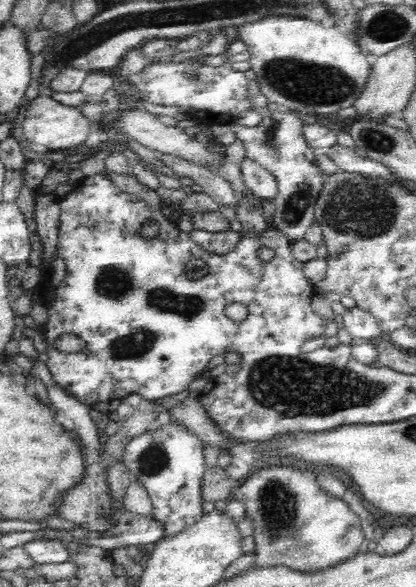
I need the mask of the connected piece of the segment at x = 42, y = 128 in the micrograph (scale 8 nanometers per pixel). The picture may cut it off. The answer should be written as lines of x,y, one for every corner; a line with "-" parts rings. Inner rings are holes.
44,92
26,106
24,122
22,122
22,134
24,134
28,144
36,142
36,144
46,146
52,152
56,152
56,150
66,152
72,148
84,150
84,142
90,134
90,122
88,122
88,118
84,118
84,114
80,114
78,108
64,106
64,104
52,100
52,96
48,92

